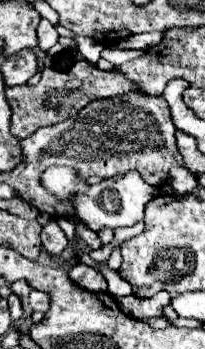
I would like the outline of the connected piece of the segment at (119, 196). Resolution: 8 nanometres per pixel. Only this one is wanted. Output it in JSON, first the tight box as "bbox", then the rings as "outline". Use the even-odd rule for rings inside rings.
{"bbox":[41,166,157,232],"outline":[[[53,166],[47,168],[41,176],[41,186],[49,190],[53,196],[59,200],[71,200],[73,210],[75,210],[75,220],[81,220],[87,228],[93,228],[93,232],[101,232],[103,228],[121,228],[121,226],[133,226],[135,222],[143,220],[143,210],[147,202],[157,196],[157,188],[145,184],[137,172],[127,172],[127,174],[117,174],[109,180],[101,180],[99,184],[85,184],[77,172],[65,166]]]}

